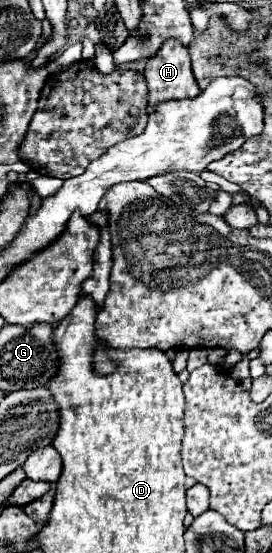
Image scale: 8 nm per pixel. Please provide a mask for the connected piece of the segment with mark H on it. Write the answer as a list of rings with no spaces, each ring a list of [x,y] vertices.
[[[168,39],[160,51],[148,59],[144,77],[148,83],[148,103],[190,99],[200,93],[190,69],[188,47],[176,39]]]

